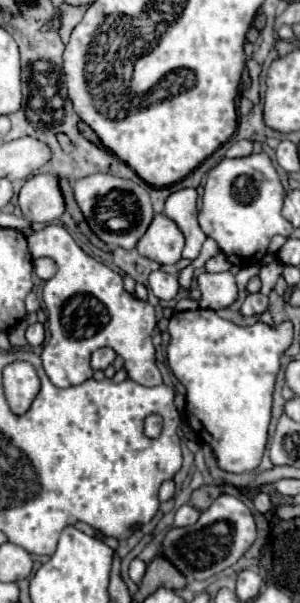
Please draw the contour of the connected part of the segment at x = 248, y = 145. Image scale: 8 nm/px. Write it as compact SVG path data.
M237 140L235 144L231 144L231 148L225 152L227 158L241 158L241 156L249 156L253 152L253 142L249 140Z

